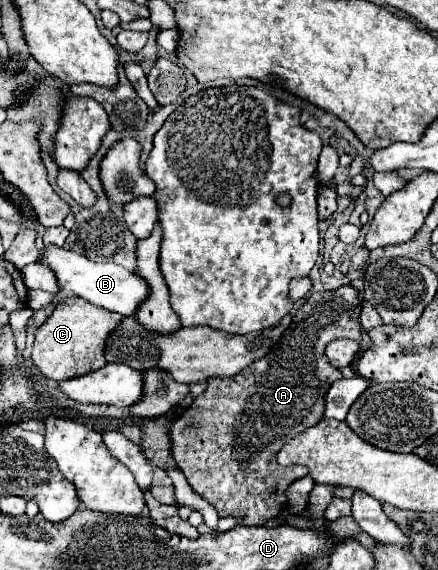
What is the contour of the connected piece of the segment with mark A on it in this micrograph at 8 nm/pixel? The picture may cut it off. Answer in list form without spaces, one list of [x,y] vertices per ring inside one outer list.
[[[341,286],[341,288],[333,290],[333,292],[327,292],[327,290],[323,290],[323,292],[313,292],[313,294],[305,300],[305,304],[301,304],[299,310],[293,314],[291,326],[289,326],[287,332],[279,338],[279,342],[275,344],[275,348],[273,348],[269,354],[265,354],[265,358],[251,362],[251,366],[247,366],[247,368],[245,368],[243,372],[239,372],[235,378],[209,378],[209,380],[207,380],[207,388],[205,388],[205,390],[193,400],[193,404],[171,424],[171,430],[169,430],[169,436],[171,436],[171,454],[173,454],[175,462],[177,462],[177,468],[185,474],[189,486],[191,486],[199,496],[203,496],[203,498],[219,512],[221,518],[227,518],[227,516],[243,516],[243,520],[241,520],[243,526],[263,526],[267,520],[275,518],[279,512],[285,510],[285,506],[287,506],[287,488],[289,488],[295,480],[305,478],[305,476],[307,476],[307,468],[305,468],[305,466],[289,466],[289,468],[279,466],[277,460],[275,460],[275,456],[277,456],[277,452],[287,444],[287,440],[295,438],[299,432],[307,430],[309,426],[315,426],[315,424],[323,418],[325,394],[327,394],[327,390],[329,390],[329,384],[333,384],[335,380],[343,378],[341,372],[329,364],[329,360],[327,360],[327,356],[325,356],[325,346],[327,346],[331,340],[335,340],[335,338],[351,338],[351,340],[357,340],[357,342],[361,340],[359,306],[361,306],[361,300],[359,300],[359,296],[357,296],[357,290],[351,288],[351,286]]]

